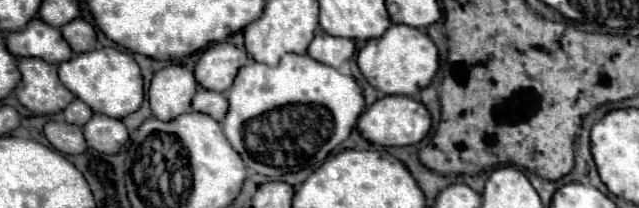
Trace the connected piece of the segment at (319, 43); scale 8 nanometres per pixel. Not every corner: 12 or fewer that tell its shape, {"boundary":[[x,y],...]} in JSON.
{"boundary":[[317,33],[307,53],[339,67],[355,53],[345,37]]}

